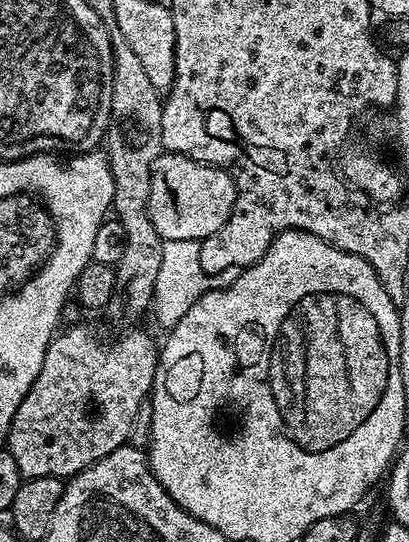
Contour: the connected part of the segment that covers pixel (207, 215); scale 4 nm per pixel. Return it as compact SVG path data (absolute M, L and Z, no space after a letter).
M167 152L159 157L151 175L147 216L163 240L201 242L225 226L235 205L235 193L235 180L227 169L202 164L192 156Z

